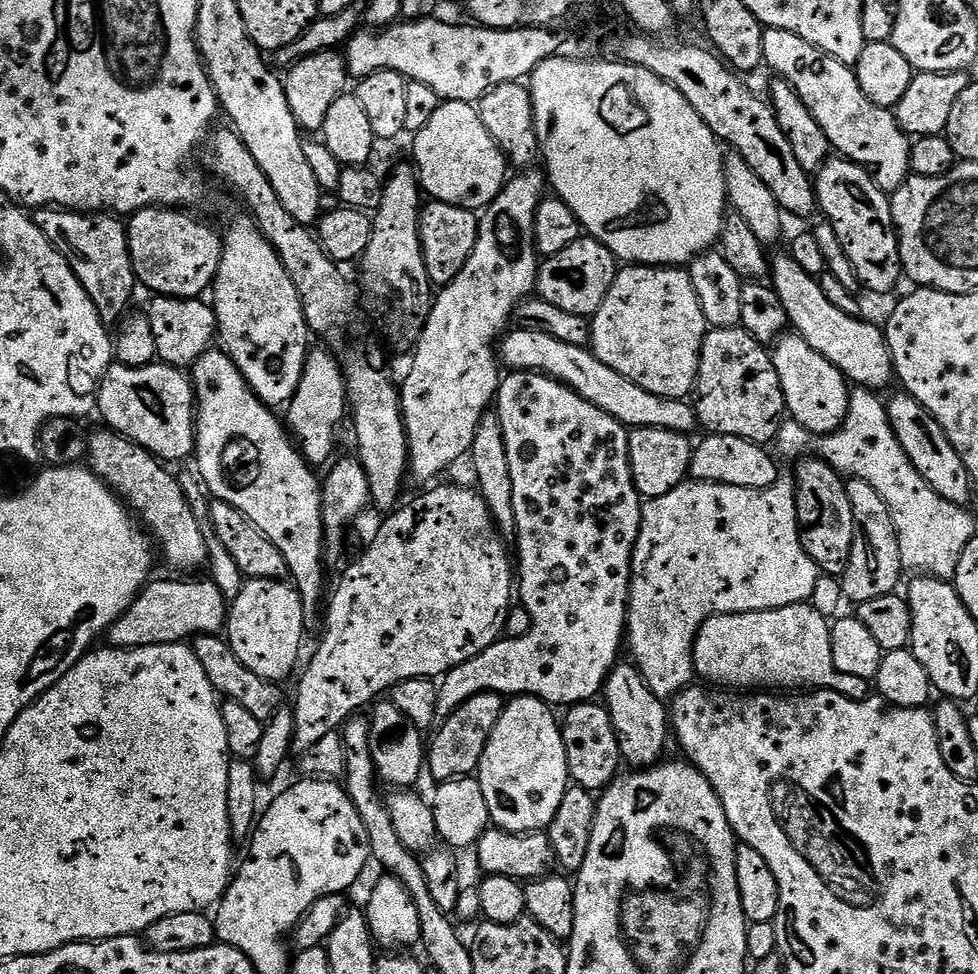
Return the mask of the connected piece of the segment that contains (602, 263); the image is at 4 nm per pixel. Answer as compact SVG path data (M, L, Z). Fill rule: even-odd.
M584 234L570 246L566 246L566 250L547 257L539 265L535 291L540 299L550 302L550 306L558 306L569 314L591 318L602 306L617 271L618 261L610 249Z

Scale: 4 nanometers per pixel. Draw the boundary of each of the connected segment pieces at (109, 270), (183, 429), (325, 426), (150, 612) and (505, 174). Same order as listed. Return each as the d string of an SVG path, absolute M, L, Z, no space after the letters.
M49 206L34 216L46 238L66 258L78 282L90 294L100 317L109 326L119 325L133 307L132 295L138 289L134 266L130 258L128 229L119 215L106 212L75 212L72 208Z
M153 362L141 368L113 363L100 382L98 393L98 412L104 415L109 429L119 432L135 444L140 444L145 450L161 461L184 460L196 451L196 394L191 379L181 369L171 368L168 364Z
M313 347L309 351L298 390L286 405L287 431L294 437L304 459L313 466L327 465L333 459L336 435L339 434L340 427L346 424L350 412L344 369L340 367L339 359L327 347L324 348Z
M156 580L145 584L144 589L136 595L135 602L128 607L128 609L121 614L121 616L110 625L106 633L106 640L111 647L114 648L141 648L142 646L154 646L155 644L179 644L181 642L191 641L197 636L214 636L223 633L226 628L226 621L228 618L229 605L226 603L226 596L224 600L224 592L212 580Z
M457 100L441 103L426 126L415 133L412 152L416 155L414 167L420 178L421 189L428 192L433 201L441 204L457 204L459 208L483 210L498 198L510 176L510 165L502 150L490 138L490 130L482 126L479 111L472 104L463 104Z

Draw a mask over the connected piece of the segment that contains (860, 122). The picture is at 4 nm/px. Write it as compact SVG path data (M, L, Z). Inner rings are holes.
M765 28L762 50L764 64L772 67L779 79L794 86L798 98L806 102L806 110L814 114L814 122L822 126L833 149L843 159L864 165L885 194L898 191L912 170L912 144L910 136L900 128L895 111L870 102L849 65L818 50L806 38L790 34L790 30Z

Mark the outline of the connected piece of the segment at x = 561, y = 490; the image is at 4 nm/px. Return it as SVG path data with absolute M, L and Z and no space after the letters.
M509 371L501 379L500 391L494 401L494 408L500 413L502 438L506 438L506 458L510 461L510 478L514 482L514 522L516 523L514 552L518 557L518 600L522 607L530 610L532 628L528 632L508 638L512 640L497 639L496 643L486 650L482 650L476 656L471 656L466 662L462 662L444 673L436 689L436 718L440 722L448 720L450 714L454 714L454 710L461 708L479 692L489 690L498 690L500 695L505 698L538 696L549 706L557 706L556 704L571 706L595 701L601 695L608 673L618 663L616 655L620 652L620 644L622 648L626 640L628 589L632 586L632 551L638 538L642 507L642 497L632 484L632 467L628 461L629 429L614 418L610 418L610 414L606 414L606 410L598 410L598 406L583 400L574 390L560 384L551 376L543 376L540 372Z

